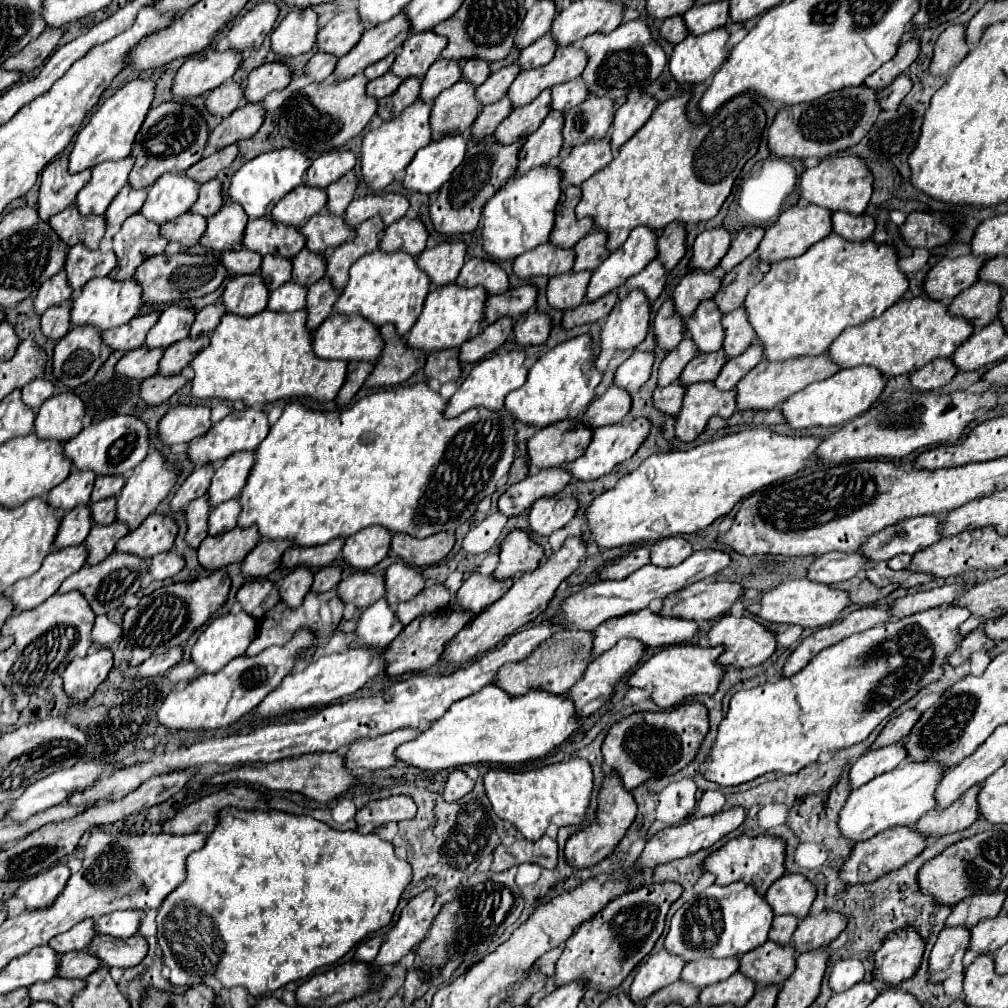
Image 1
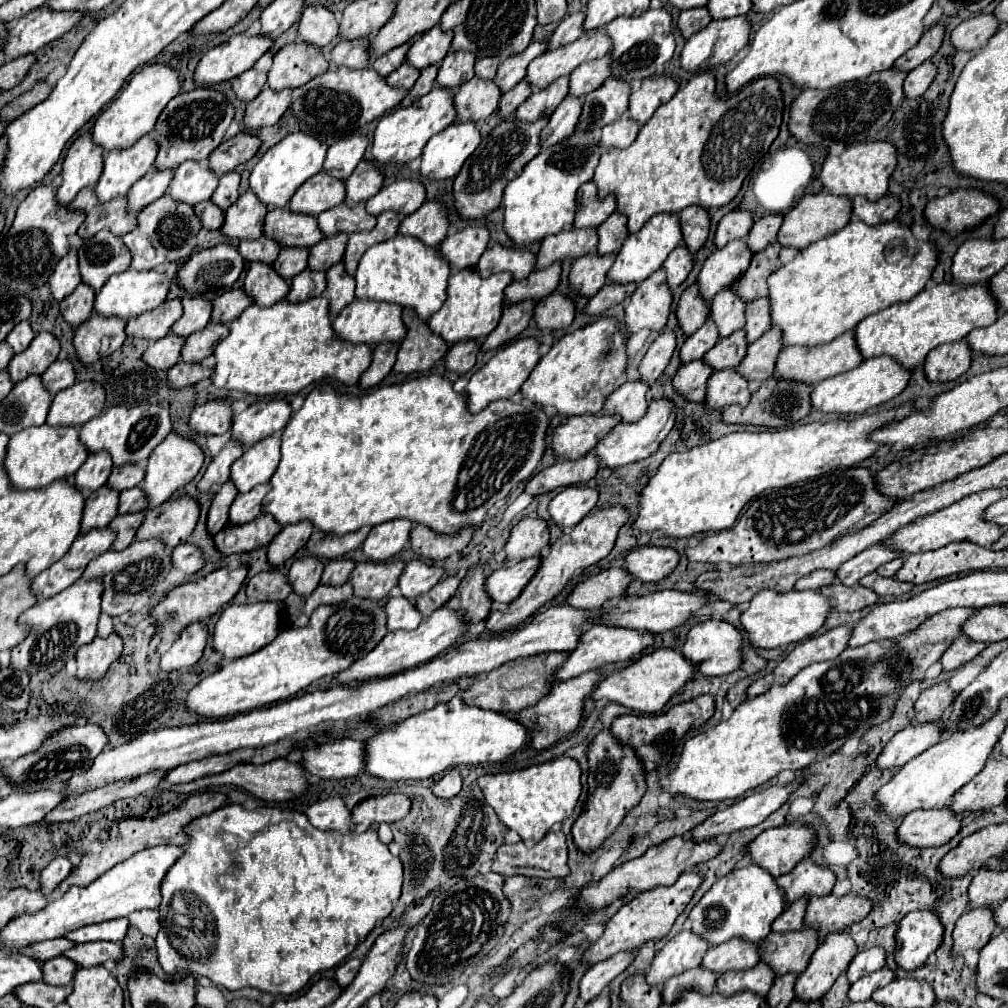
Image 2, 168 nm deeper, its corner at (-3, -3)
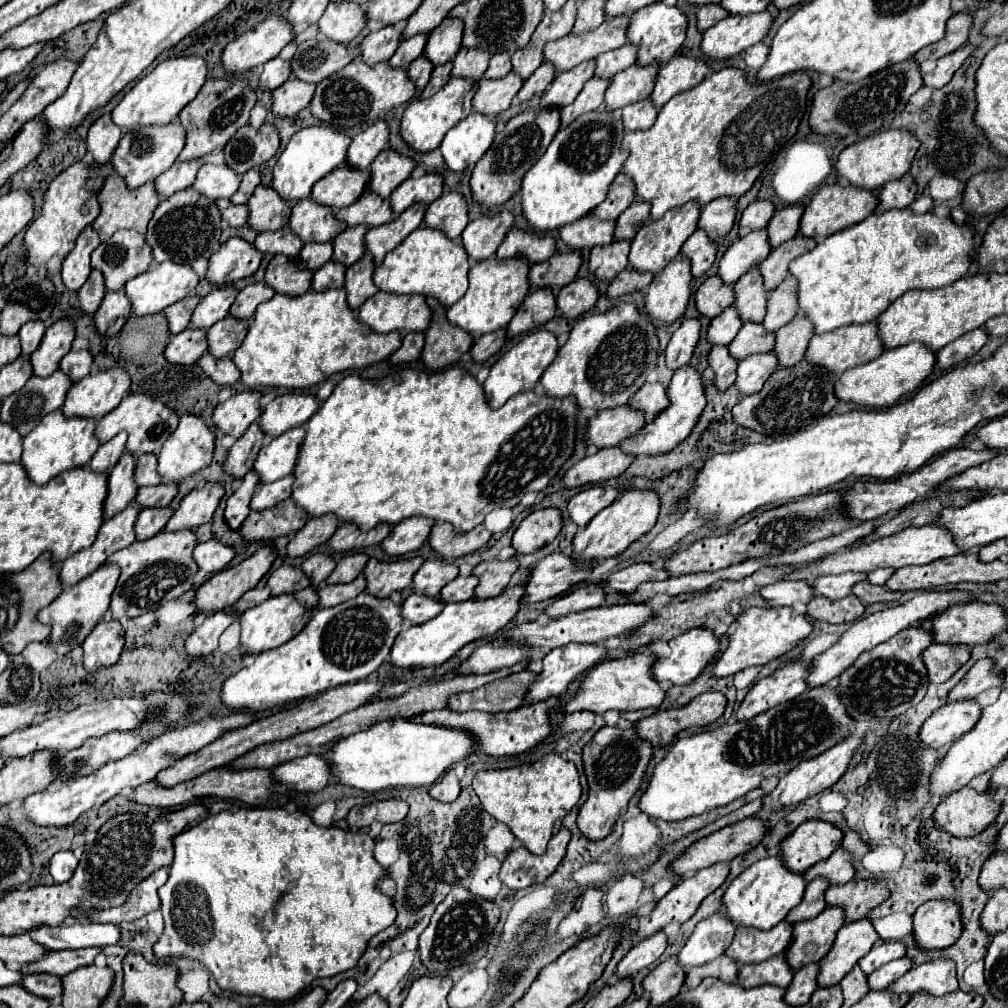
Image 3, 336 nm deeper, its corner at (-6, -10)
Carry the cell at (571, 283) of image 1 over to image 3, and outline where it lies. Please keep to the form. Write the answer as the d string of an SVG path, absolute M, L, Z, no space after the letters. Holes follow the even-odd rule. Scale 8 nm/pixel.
M632 240L610 242L606 246L592 248L590 254L590 272L596 274L600 280L612 280L618 272L626 270L628 266L628 252Z

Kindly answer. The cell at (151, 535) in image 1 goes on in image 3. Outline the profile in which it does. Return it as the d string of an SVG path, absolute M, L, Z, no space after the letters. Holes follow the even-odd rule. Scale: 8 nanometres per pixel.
M206 482L202 488L192 490L180 502L180 508L174 512L164 530L168 532L176 532L182 528L194 530L200 524L210 522L222 496L224 496L224 486L220 482Z

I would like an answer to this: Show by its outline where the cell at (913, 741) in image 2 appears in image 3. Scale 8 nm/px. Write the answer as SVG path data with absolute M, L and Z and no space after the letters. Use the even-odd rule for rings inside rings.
M958 700L952 704L944 704L938 712L934 712L922 726L920 740L928 748L944 748L962 734L970 732L980 718L982 708L976 700Z

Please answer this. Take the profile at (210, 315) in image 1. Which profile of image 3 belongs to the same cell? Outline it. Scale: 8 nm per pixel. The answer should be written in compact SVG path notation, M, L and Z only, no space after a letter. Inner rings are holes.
M256 282L256 284L246 286L238 294L234 306L230 308L230 316L234 316L234 318L252 318L256 308L258 308L258 304L270 300L274 294L276 294L274 288L268 286L266 282Z

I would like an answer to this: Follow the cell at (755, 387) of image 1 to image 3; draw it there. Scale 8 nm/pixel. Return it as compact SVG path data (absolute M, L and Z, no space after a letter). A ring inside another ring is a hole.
M874 320L874 322L866 322L862 326L846 326L842 330L834 330L834 334L814 336L810 340L806 360L818 362L820 366L840 374L840 372L844 372L848 368L870 362L870 358L878 358L882 352L884 352L884 346L882 346L882 340L878 336L878 320Z

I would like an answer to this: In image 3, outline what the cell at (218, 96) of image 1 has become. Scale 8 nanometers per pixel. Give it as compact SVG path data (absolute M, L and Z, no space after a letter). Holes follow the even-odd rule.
M280 56L268 60L264 64L264 72L260 76L260 86L268 88L268 90L276 90L278 86L282 86L288 78L292 76L292 68L290 68L290 60L282 60Z

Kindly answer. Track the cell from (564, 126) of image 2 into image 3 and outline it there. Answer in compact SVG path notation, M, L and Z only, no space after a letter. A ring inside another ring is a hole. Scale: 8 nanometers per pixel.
M596 76L590 78L584 84L582 92L578 94L578 98L572 104L562 108L562 126L568 126L578 116L582 116L582 114L586 114L590 110L596 110L604 102L604 92L606 92L608 86L610 86L610 80L596 78Z

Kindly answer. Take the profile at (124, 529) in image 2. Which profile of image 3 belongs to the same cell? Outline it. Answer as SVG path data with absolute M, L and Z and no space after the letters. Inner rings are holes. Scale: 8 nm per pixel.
M170 506L164 508L144 508L136 520L136 540L148 540L154 534L158 534L166 522L172 518L174 510Z

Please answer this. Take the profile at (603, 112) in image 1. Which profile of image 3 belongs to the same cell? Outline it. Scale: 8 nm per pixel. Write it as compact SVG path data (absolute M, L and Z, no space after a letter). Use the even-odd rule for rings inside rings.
M638 64L618 72L612 78L610 88L606 90L606 100L604 100L606 106L610 110L618 110L650 96L656 74L658 66L638 66Z

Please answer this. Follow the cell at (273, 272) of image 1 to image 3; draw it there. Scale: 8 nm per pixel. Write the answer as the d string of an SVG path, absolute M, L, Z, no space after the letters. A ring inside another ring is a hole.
M322 242L322 244L306 244L300 252L300 262L308 268L308 270L318 270L320 266L324 266L330 258L332 258L334 246L332 242Z

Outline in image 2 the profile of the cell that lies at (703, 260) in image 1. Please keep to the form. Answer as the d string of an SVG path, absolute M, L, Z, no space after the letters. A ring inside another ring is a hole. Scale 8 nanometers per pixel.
M731 211L731 213L727 213L717 225L715 239L713 239L715 247L721 249L729 241L747 237L747 233L751 229L751 223L753 223L753 213L749 213L749 211Z

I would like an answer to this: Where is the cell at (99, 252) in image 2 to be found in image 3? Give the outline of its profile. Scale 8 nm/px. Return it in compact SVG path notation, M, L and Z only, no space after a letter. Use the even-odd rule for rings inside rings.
M118 230L114 236L104 240L94 252L92 252L92 268L100 270L106 278L106 290L120 290L130 278L142 274L152 264L152 250L146 246L144 236L136 230Z

